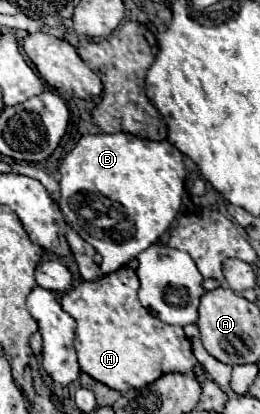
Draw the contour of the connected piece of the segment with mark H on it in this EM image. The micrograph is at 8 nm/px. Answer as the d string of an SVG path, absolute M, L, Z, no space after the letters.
M120 268L96 282L82 282L62 296L62 308L76 320L74 348L80 370L118 390L142 388L168 372L190 374L198 364L182 326L158 320L138 300L140 280L132 268Z

